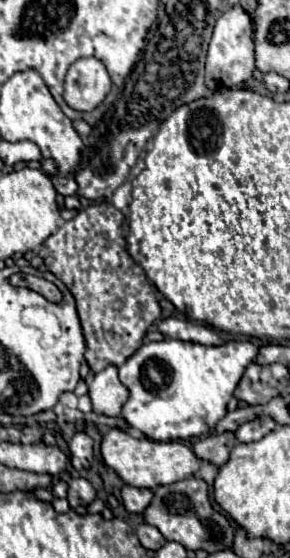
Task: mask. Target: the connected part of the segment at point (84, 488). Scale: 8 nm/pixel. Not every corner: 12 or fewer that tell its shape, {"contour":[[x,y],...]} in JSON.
{"contour":[[85,478],[77,480],[79,504],[87,506],[95,498],[95,488]]}

